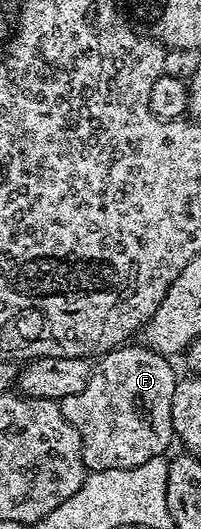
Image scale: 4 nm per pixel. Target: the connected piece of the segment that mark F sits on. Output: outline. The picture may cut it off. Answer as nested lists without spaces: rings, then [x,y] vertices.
[[[124,344],[108,354],[102,355],[94,363],[89,384],[77,396],[65,396],[61,403],[65,420],[77,428],[77,436],[81,436],[83,463],[88,472],[109,472],[121,468],[137,468],[137,464],[145,464],[145,460],[162,458],[168,452],[171,442],[176,441],[173,432],[173,392],[177,381],[177,373],[170,366],[168,359],[150,350],[145,344]]]

